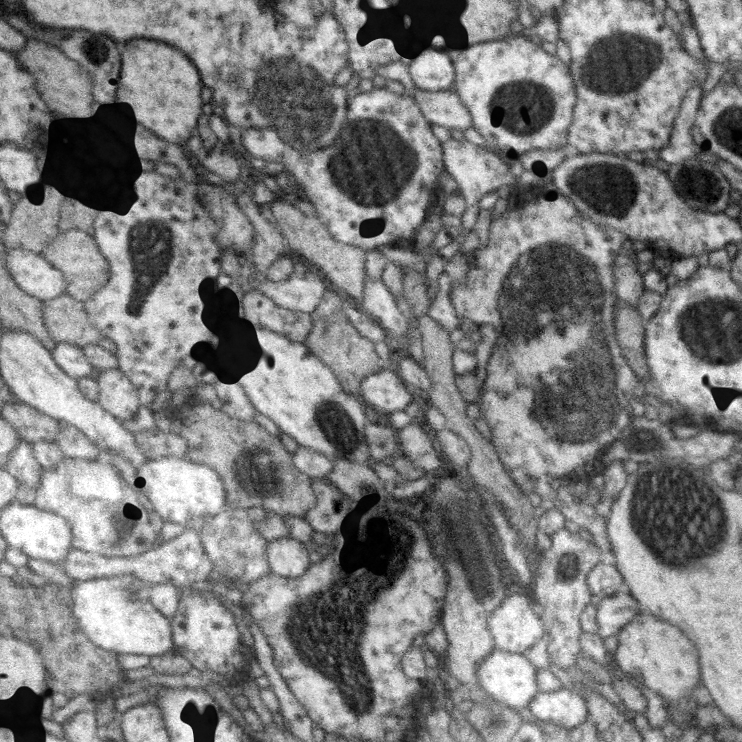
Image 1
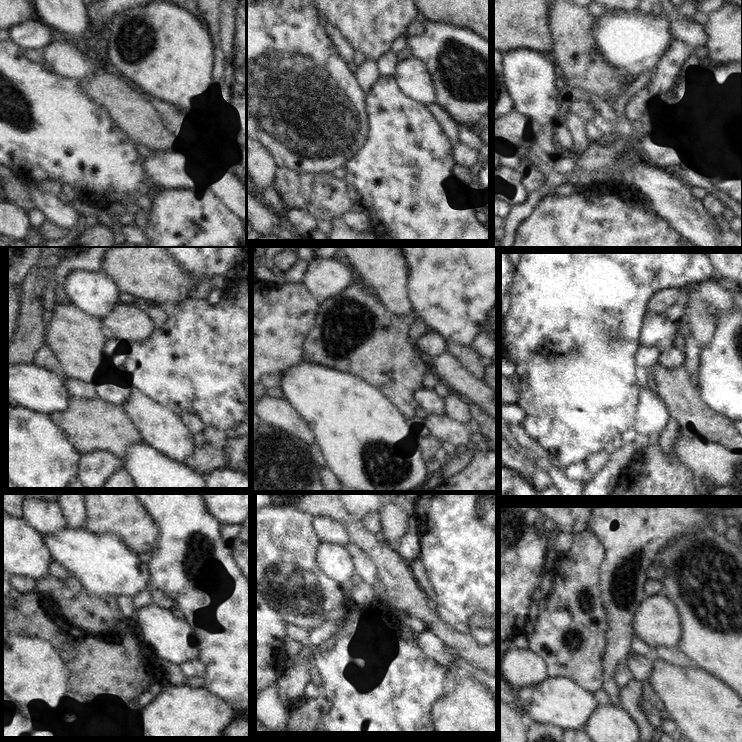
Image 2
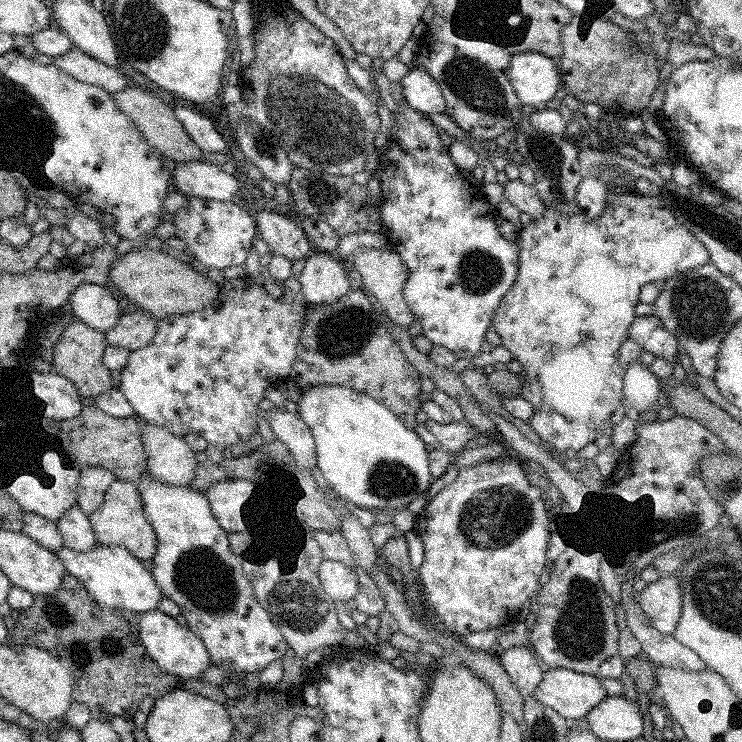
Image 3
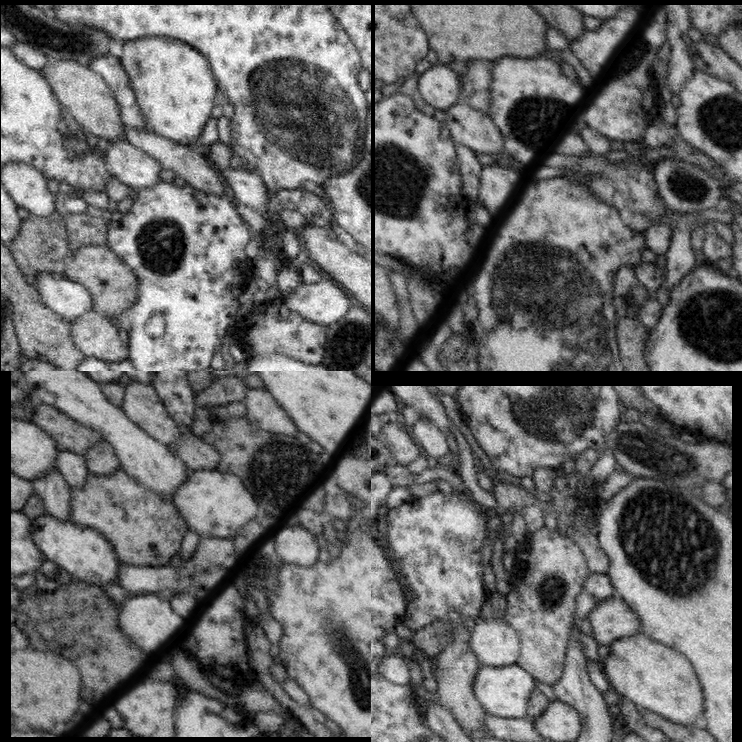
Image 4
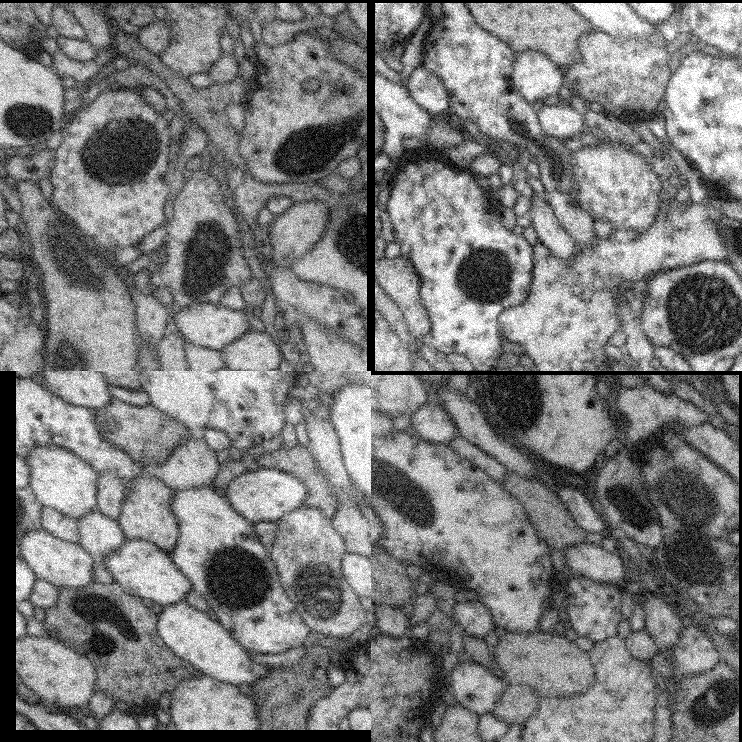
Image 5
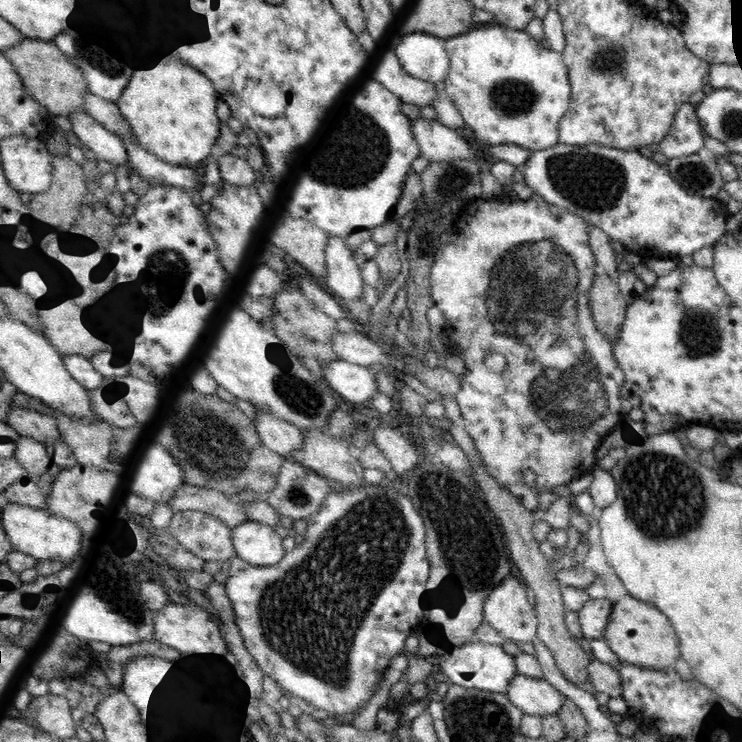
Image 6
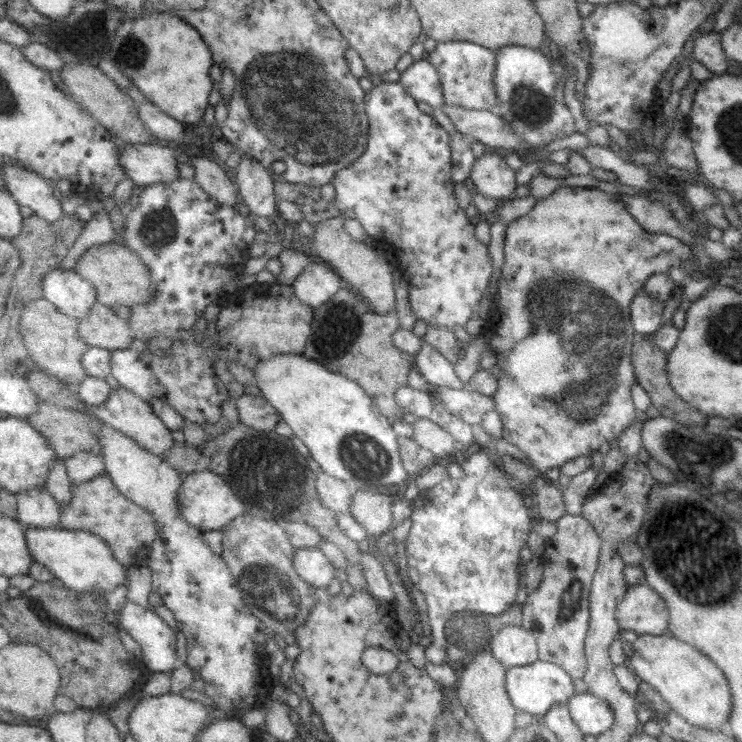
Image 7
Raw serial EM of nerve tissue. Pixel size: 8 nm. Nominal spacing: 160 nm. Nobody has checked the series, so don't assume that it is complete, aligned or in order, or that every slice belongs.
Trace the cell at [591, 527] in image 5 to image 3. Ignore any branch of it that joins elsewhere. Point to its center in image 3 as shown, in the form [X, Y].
[201, 130]

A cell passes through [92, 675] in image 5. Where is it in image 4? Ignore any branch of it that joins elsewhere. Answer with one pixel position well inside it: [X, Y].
[43, 688]

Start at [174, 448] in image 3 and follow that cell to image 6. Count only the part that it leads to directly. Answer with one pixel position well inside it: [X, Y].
[144, 398]

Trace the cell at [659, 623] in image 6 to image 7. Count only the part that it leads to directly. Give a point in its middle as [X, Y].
[692, 687]

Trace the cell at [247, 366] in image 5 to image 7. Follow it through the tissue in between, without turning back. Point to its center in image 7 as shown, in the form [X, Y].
[591, 715]

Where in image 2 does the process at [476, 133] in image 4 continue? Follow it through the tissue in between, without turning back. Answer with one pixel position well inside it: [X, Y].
[514, 130]

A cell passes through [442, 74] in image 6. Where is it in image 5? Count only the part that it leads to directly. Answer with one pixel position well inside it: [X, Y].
[427, 89]

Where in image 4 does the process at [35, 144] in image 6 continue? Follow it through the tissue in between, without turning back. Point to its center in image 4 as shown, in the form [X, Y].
[28, 186]

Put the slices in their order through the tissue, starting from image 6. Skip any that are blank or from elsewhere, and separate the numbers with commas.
6, 1, 4, 7, 2, 3, 5

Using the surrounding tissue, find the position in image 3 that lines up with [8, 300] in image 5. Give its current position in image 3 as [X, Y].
[384, 669]

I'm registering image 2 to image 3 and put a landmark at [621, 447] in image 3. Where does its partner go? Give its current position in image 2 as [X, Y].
[628, 454]

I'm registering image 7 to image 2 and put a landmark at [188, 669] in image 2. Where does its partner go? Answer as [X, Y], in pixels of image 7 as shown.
[185, 676]

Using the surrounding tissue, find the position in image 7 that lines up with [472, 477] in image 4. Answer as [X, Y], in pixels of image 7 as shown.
[497, 474]

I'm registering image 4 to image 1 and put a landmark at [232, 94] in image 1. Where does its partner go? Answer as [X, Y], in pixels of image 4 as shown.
[239, 103]

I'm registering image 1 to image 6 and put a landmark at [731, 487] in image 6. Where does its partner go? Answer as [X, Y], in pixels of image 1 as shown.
[733, 488]

